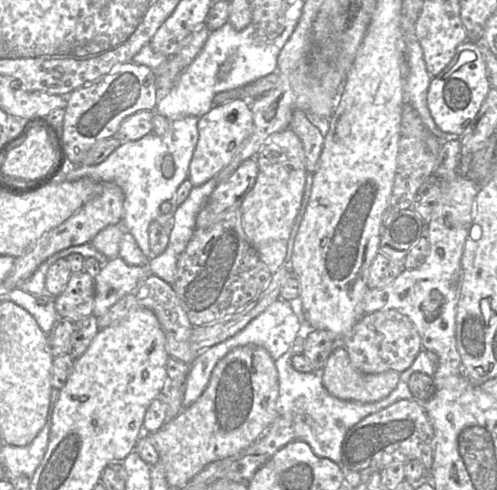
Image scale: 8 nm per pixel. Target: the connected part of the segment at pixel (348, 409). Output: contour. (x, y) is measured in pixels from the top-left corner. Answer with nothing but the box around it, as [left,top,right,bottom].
[275,350,437,464]

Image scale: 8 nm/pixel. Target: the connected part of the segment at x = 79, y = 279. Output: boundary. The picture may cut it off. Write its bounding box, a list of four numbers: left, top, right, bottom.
[55,271,94,323]

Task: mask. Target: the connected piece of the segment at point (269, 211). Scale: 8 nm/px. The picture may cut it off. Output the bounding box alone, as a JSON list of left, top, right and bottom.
[240,128,308,274]

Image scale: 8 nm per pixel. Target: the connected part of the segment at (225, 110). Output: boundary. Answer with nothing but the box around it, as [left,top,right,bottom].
[188,99,253,186]

